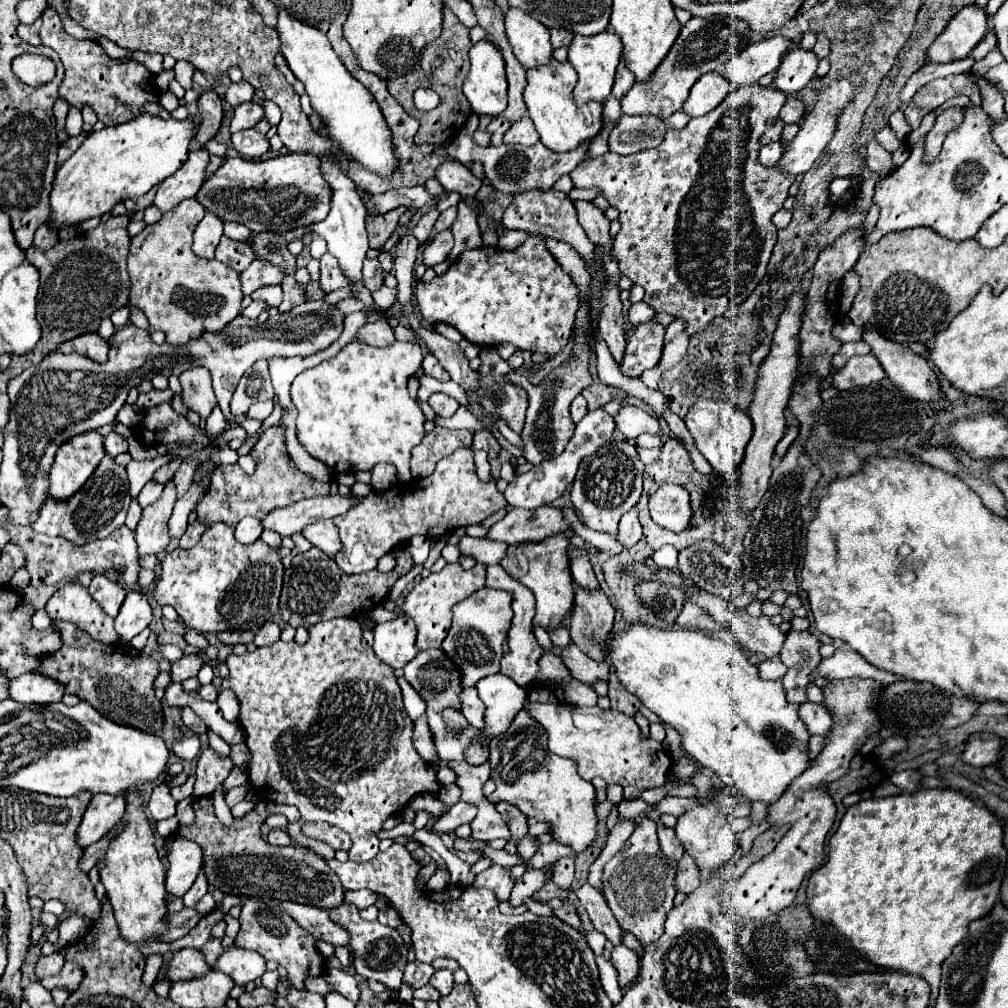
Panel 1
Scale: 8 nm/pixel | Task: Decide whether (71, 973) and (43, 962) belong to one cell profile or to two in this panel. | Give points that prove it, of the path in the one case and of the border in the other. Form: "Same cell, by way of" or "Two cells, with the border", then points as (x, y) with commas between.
Two cells, with the border (42, 981), (46, 977), (58, 975), (58, 973), (60, 973), (60, 971), (62, 970), (62, 967), (65, 965), (65, 961)

